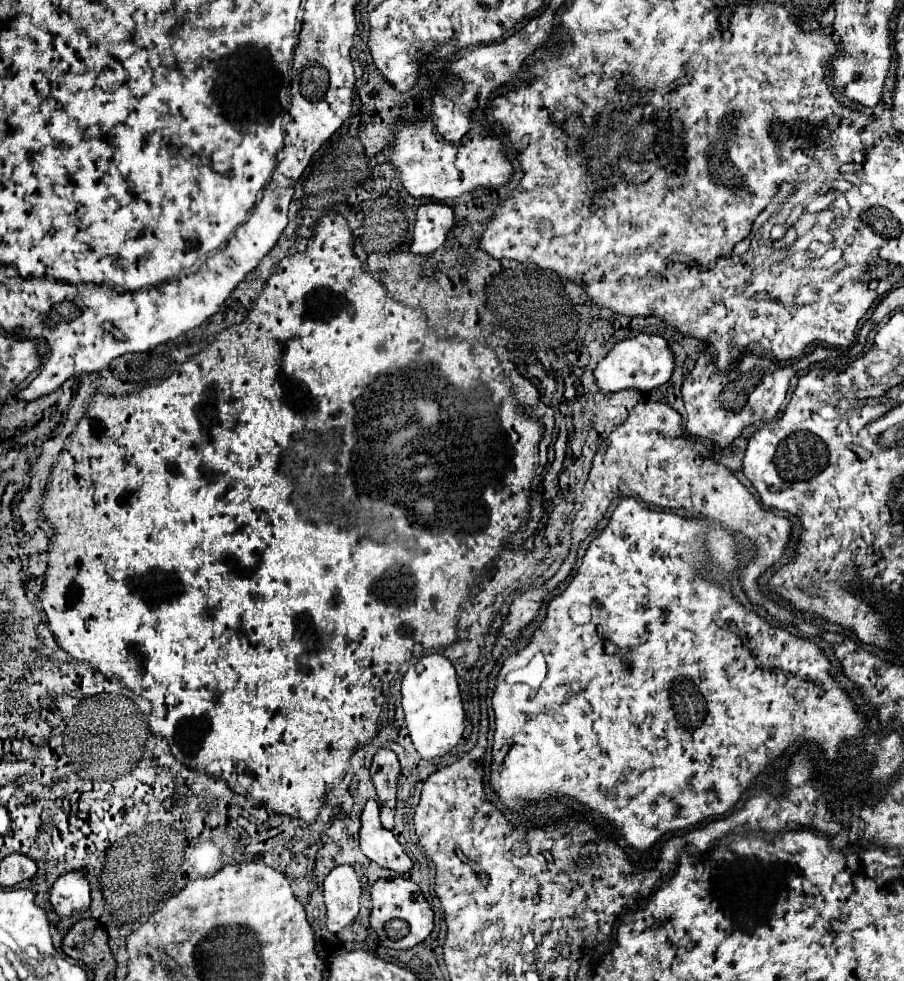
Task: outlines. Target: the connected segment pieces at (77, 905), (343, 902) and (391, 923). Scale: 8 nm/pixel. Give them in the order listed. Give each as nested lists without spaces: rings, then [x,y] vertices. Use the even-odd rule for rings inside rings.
[[[69,871],[61,875],[51,891],[49,899],[53,909],[57,911],[59,917],[69,917],[73,913],[79,913],[89,907],[89,883],[81,871]]]
[[[349,865],[335,867],[325,877],[325,905],[327,905],[327,929],[339,933],[343,927],[353,923],[359,913],[361,885]]]
[[[393,877],[393,879],[377,879],[371,887],[371,929],[379,935],[381,945],[391,949],[411,949],[421,943],[433,931],[433,911],[425,901],[419,885],[409,879]]]

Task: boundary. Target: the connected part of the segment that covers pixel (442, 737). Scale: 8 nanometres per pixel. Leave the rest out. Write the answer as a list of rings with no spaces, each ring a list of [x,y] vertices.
[[[431,653],[419,659],[403,677],[401,687],[405,725],[409,729],[409,737],[423,759],[433,759],[449,753],[463,735],[463,703],[455,677],[455,667],[443,655]]]

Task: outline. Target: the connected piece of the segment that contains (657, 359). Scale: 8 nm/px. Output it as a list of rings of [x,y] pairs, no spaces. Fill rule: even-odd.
[[[641,333],[633,339],[625,339],[617,343],[605,357],[603,361],[597,363],[593,377],[597,387],[603,393],[615,393],[623,389],[637,389],[637,391],[651,391],[657,389],[659,385],[667,383],[673,371],[673,353],[667,347],[667,341],[659,335],[647,335]]]

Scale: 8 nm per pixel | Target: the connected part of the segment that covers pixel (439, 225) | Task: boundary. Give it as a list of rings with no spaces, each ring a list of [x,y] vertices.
[[[423,203],[417,209],[411,253],[431,255],[453,227],[453,209],[445,203]]]

